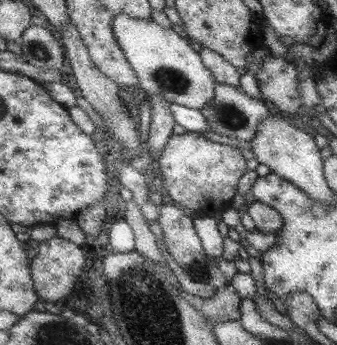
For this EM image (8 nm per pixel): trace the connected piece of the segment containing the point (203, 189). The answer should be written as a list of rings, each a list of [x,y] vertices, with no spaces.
[[[196,132],[172,134],[156,163],[159,163],[162,173],[163,188],[172,201],[185,209],[196,211],[200,217],[212,218],[215,217],[214,213],[226,211],[236,195],[240,177],[247,172],[242,150],[209,140]]]

